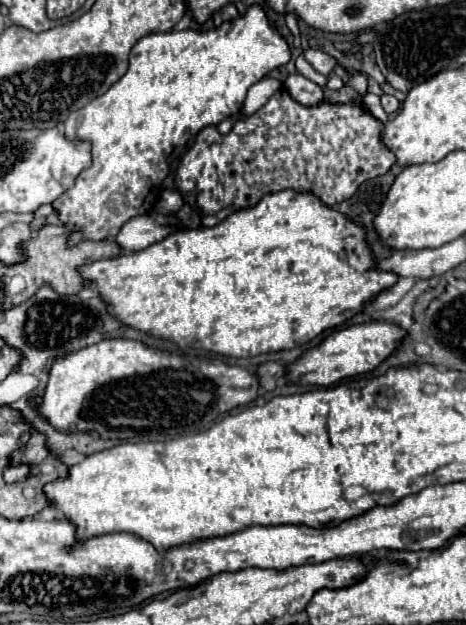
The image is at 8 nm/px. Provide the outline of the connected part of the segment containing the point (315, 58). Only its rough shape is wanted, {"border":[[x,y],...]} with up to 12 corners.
{"border":[[305,50],[305,60],[321,74],[331,74],[337,60],[321,50]]}

